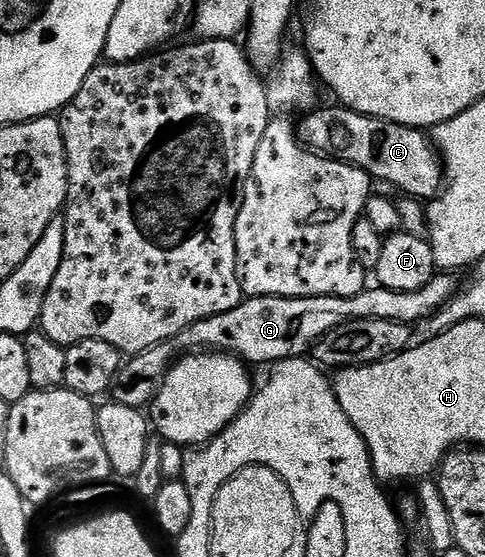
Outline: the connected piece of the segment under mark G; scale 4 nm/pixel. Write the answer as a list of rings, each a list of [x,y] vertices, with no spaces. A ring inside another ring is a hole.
[[[449,272],[434,273],[432,280],[423,284],[423,288],[415,288],[415,292],[395,292],[374,285],[372,288],[360,290],[355,296],[246,297],[238,306],[231,308],[231,312],[207,316],[207,320],[191,324],[191,328],[179,332],[158,346],[132,355],[115,376],[111,391],[112,401],[138,408],[148,407],[174,361],[194,352],[231,354],[246,364],[252,362],[272,364],[308,355],[313,343],[327,332],[339,328],[339,324],[368,318],[406,324],[426,322],[457,295],[459,282],[453,278],[456,277]]]

